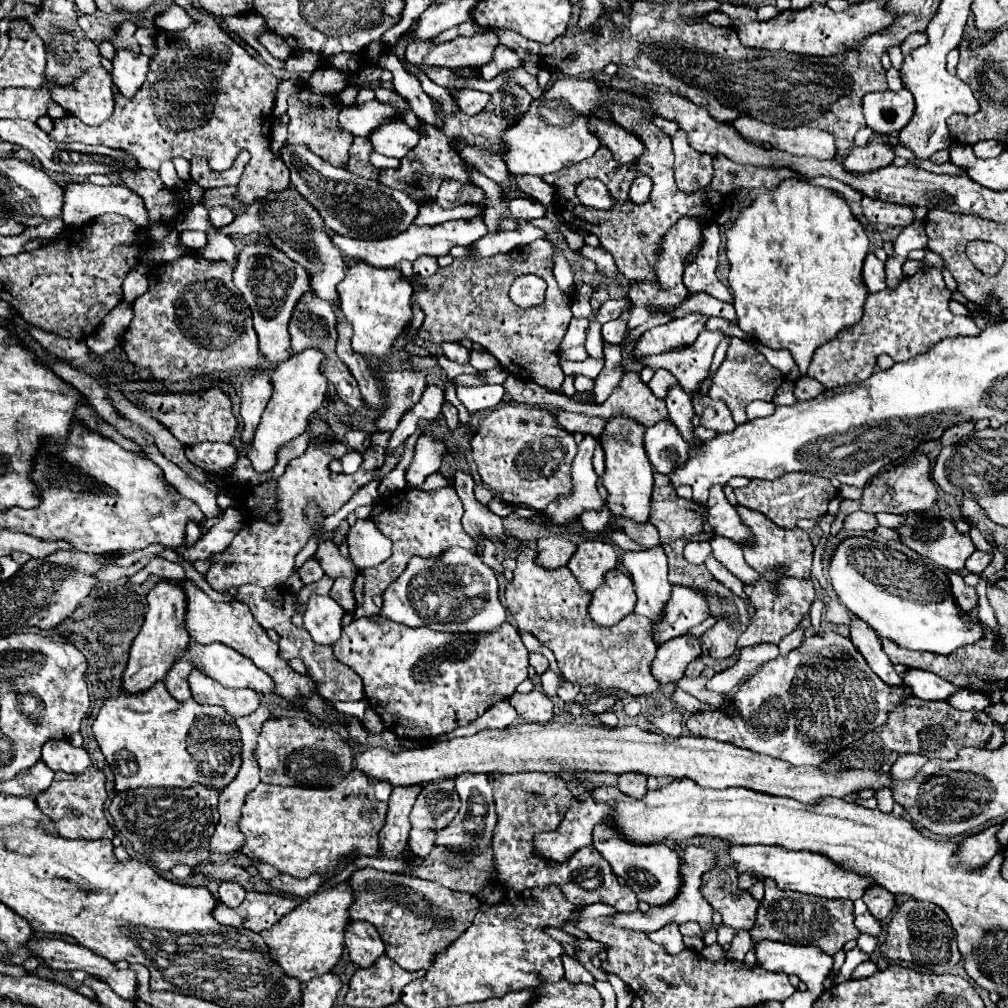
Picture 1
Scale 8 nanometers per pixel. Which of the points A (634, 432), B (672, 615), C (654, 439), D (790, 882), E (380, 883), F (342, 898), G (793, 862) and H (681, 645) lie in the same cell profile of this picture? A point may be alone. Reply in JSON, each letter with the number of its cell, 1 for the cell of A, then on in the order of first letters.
{"A":1,"B":2,"C":3,"D":4,"E":5,"F":6,"G":4,"H":7}

